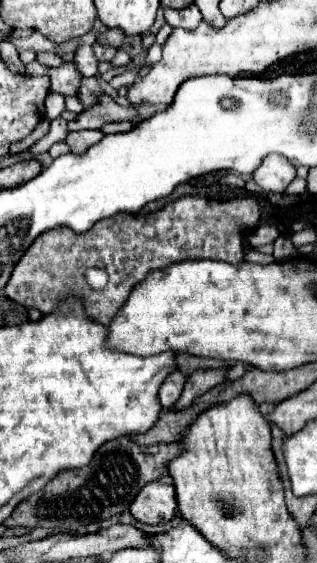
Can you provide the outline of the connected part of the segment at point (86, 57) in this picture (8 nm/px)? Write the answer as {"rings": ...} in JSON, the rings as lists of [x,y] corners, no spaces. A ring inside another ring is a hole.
{"rings":[[[88,44],[78,46],[76,56],[74,56],[74,64],[82,72],[82,76],[96,76],[98,60],[96,60],[96,56],[92,52],[92,46],[88,46]]]}

